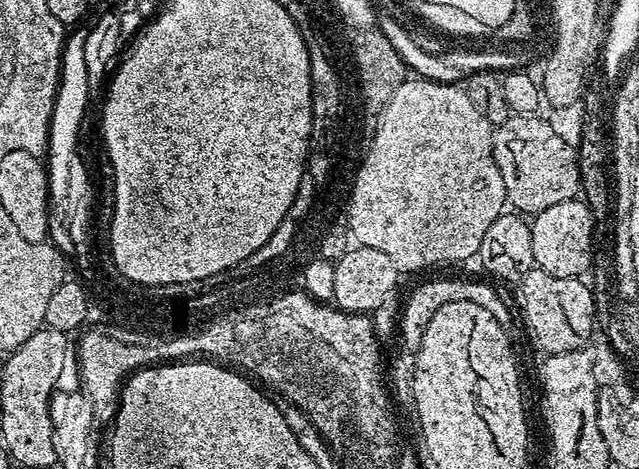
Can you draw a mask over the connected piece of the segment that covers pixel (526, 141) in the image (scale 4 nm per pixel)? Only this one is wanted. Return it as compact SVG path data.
M513 113L497 125L492 136L492 153L506 186L507 205L521 215L536 215L559 202L575 199L581 191L577 149L566 143L549 119L541 115Z

